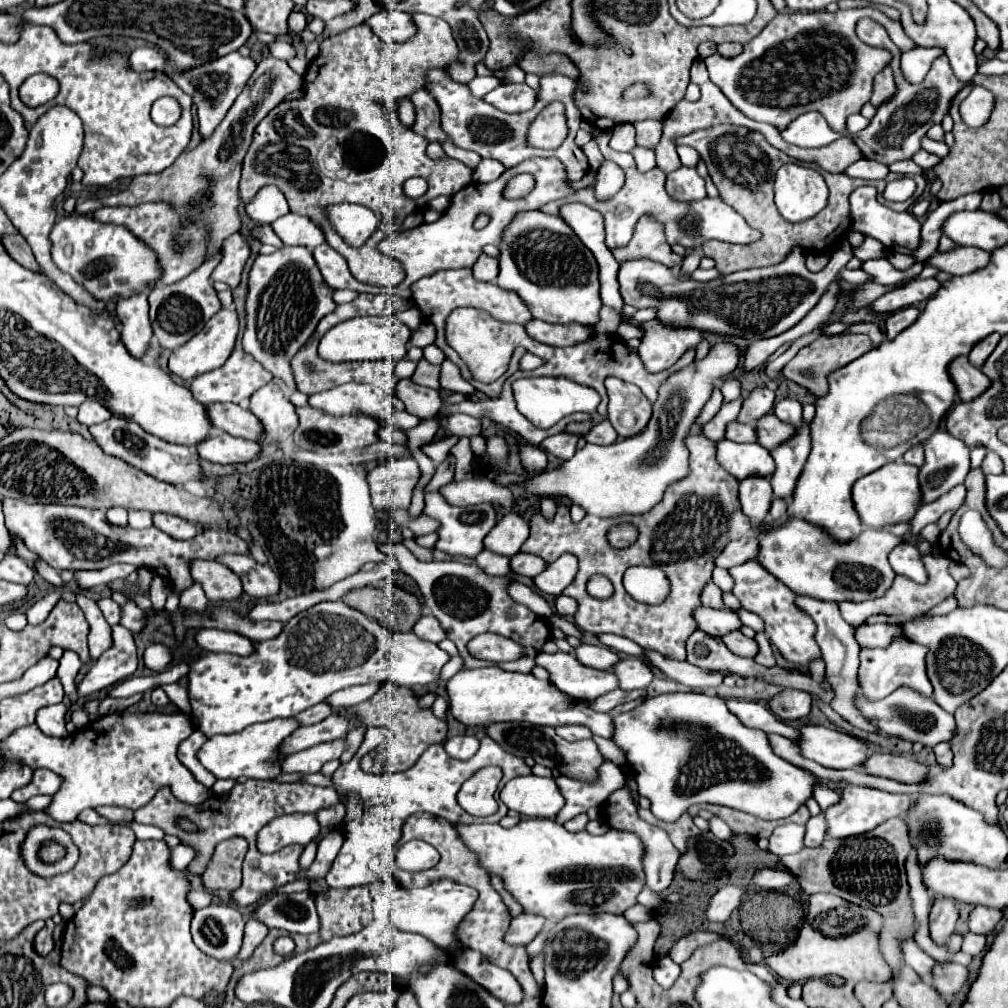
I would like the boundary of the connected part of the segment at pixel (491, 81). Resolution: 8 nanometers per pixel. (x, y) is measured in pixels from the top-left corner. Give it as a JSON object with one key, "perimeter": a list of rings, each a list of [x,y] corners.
{"perimeter":[[[475,76],[471,82],[469,82],[469,88],[471,88],[471,92],[473,96],[477,98],[483,98],[487,92],[491,92],[493,88],[497,88],[501,84],[501,80],[497,80],[497,78],[493,78],[493,76],[485,76],[485,78],[479,78],[479,76]]]}

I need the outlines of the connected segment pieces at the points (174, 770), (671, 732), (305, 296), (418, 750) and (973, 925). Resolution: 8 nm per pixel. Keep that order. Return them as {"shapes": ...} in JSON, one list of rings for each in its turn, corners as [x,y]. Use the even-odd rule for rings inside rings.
{"shapes":[[[[115,712],[103,720],[91,722],[91,728],[87,724],[67,738],[45,736],[37,724],[19,728],[1,744],[1,752],[9,760],[19,760],[33,770],[49,768],[61,774],[65,778],[63,786],[45,812],[57,822],[71,822],[85,808],[103,804],[137,810],[145,806],[161,786],[171,786],[173,796],[191,806],[199,806],[211,798],[213,792],[199,784],[177,760],[177,746],[189,738],[193,730],[195,726],[187,714]]],[[[699,692],[659,694],[655,698],[647,698],[647,702],[635,710],[615,716],[613,742],[625,750],[627,764],[635,768],[637,792],[649,798],[651,812],[665,822],[675,822],[693,804],[721,804],[763,820],[787,818],[807,798],[813,796],[811,788],[817,782],[817,778],[809,772],[779,758],[769,744],[767,732],[745,726],[735,714],[727,710],[723,698]],[[707,740],[709,750],[699,750]]],[[[283,246],[269,256],[259,254],[249,272],[247,328],[243,334],[243,350],[263,364],[267,372],[283,380],[289,390],[295,390],[291,360],[313,334],[319,320],[335,306],[333,290],[323,282],[311,250],[303,246]]],[[[381,684],[379,692],[371,696],[371,700],[365,700],[363,704],[355,704],[355,708],[345,708],[347,716],[355,716],[355,720],[365,724],[365,714],[375,714],[373,724],[375,726],[389,726],[393,730],[393,740],[381,744],[373,752],[365,754],[361,760],[363,772],[369,774],[387,774],[387,772],[403,772],[415,764],[415,760],[431,746],[431,744],[443,744],[447,736],[447,724],[431,714],[431,708],[419,706],[419,696],[403,688],[399,684]]],[[[975,906],[969,916],[969,930],[975,934],[991,934],[997,922],[1003,918],[1003,912],[989,906]]]]}

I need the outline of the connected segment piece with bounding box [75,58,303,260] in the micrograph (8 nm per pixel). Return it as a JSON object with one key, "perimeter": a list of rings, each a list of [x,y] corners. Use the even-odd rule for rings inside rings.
{"perimeter":[[[265,58],[259,62],[257,70],[249,78],[243,92],[237,96],[235,104],[229,108],[227,116],[221,120],[219,128],[205,138],[197,148],[185,150],[169,168],[165,168],[159,174],[141,174],[135,176],[127,190],[105,196],[105,198],[91,198],[81,204],[77,204],[77,214],[91,214],[103,206],[139,206],[145,202],[167,202],[171,204],[173,212],[177,212],[181,218],[207,222],[211,228],[211,236],[207,236],[207,260],[221,248],[221,242],[231,236],[233,232],[239,232],[241,220],[237,214],[239,204],[239,178],[241,178],[241,162],[251,146],[255,126],[267,116],[271,108],[275,108],[283,96],[303,86],[303,78],[297,76],[285,60],[279,58]],[[203,202],[213,202],[211,206],[203,206]]]}

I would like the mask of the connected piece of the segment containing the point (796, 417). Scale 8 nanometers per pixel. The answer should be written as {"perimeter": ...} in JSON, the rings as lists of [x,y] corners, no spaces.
{"perimeter":[[[785,398],[775,404],[775,416],[783,422],[793,424],[793,426],[801,424],[801,410],[803,410],[803,406],[793,398]]]}

